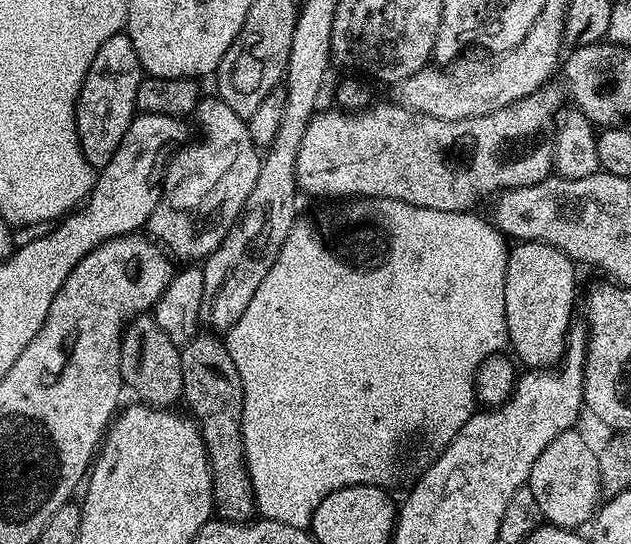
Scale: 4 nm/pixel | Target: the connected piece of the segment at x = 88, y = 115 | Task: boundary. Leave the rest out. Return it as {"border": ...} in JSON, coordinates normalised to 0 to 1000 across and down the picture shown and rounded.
{"border":[[[203,63],[170,68],[151,97],[151,112],[144,112],[144,127],[138,127],[138,142],[128,158],[122,180],[122,250],[132,289],[138,289],[149,311],[158,311],[182,289],[182,274],[189,274],[189,259],[195,259],[195,244],[208,230],[219,210],[217,173],[227,143],[223,114],[214,97],[214,83],[208,83]]]}

